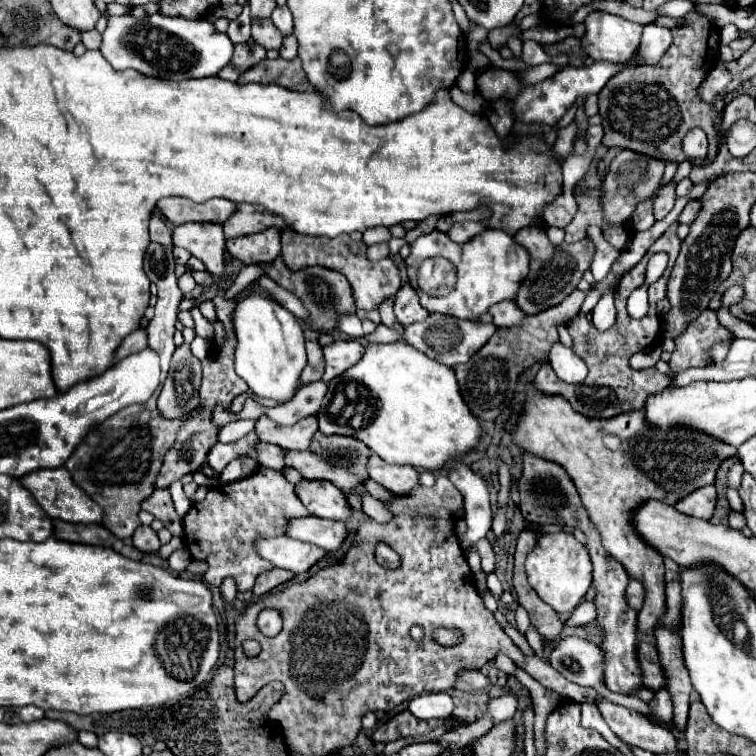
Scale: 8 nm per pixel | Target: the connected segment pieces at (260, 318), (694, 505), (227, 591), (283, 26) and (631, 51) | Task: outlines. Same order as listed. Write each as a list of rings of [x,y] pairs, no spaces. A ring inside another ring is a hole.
[[[253,291],[239,299],[233,315],[233,325],[237,331],[237,375],[247,381],[249,389],[257,397],[267,397],[281,403],[291,401],[299,389],[301,371],[307,365],[305,337],[297,317],[277,301],[265,297],[261,291]]]
[[[707,485],[707,487],[695,489],[689,497],[683,497],[681,501],[677,501],[675,509],[679,509],[689,517],[709,519],[715,509],[715,487]]]
[[[225,577],[223,583],[221,583],[221,593],[223,593],[223,599],[225,601],[233,601],[237,597],[237,585],[231,577]]]
[[[275,7],[275,11],[271,13],[271,21],[275,23],[275,27],[283,35],[291,35],[293,33],[293,17],[291,17],[291,11],[287,7]]]
[[[591,11],[585,19],[585,35],[579,41],[593,61],[625,63],[637,53],[641,31],[643,25],[635,21],[605,11]]]

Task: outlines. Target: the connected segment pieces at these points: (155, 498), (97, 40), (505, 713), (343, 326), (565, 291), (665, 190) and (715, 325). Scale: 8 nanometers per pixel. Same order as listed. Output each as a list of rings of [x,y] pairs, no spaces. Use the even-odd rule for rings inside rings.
[[[155,489],[143,503],[141,509],[149,511],[155,519],[163,521],[165,529],[169,529],[173,535],[181,537],[183,535],[183,519],[177,515],[171,495],[167,489]]]
[[[97,29],[85,31],[85,33],[81,33],[81,41],[87,49],[99,49],[101,47],[101,33]]]
[[[507,693],[501,697],[491,697],[487,713],[491,715],[493,723],[501,723],[511,719],[515,715],[515,709],[517,709],[517,699],[511,693]]]
[[[341,313],[337,319],[337,329],[341,329],[343,333],[347,333],[353,339],[365,335],[363,327],[361,327],[361,319],[355,313]]]
[[[525,227],[515,235],[515,241],[523,245],[529,255],[531,255],[531,271],[527,279],[521,283],[519,295],[517,295],[517,305],[527,313],[527,315],[537,315],[557,303],[563,301],[569,293],[577,289],[577,283],[581,281],[583,273],[591,267],[593,261],[593,243],[589,239],[579,241],[579,243],[561,243],[561,245],[551,245],[547,239],[547,233],[543,227]]]
[[[669,181],[661,187],[659,195],[653,199],[653,213],[655,219],[663,219],[675,205],[675,181]]]
[[[705,309],[705,313],[701,313],[701,317],[697,317],[697,321],[693,321],[693,325],[689,325],[689,329],[685,329],[685,333],[675,339],[677,347],[671,353],[671,369],[681,371],[687,367],[705,367],[705,351],[713,343],[729,337],[733,335],[719,325],[715,311]]]

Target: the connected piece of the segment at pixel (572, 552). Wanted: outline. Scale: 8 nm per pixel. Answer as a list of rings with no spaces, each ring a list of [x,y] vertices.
[[[561,531],[561,533],[543,533],[537,537],[537,545],[525,559],[525,569],[529,585],[537,591],[537,595],[557,613],[569,615],[581,603],[591,585],[593,563],[589,559],[585,545],[579,543],[573,535]]]

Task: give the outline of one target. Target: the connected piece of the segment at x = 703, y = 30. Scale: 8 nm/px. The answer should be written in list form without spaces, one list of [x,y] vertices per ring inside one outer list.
[[[695,5],[687,15],[685,23],[671,29],[673,43],[657,65],[629,67],[607,81],[599,93],[599,115],[603,119],[607,147],[633,149],[651,157],[667,161],[685,161],[687,155],[681,149],[683,137],[693,129],[701,127],[709,139],[709,155],[717,153],[717,111],[713,105],[703,103],[697,95],[697,87],[705,73],[717,63],[719,31],[705,13],[699,13]]]

